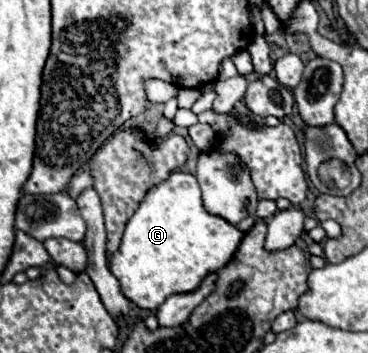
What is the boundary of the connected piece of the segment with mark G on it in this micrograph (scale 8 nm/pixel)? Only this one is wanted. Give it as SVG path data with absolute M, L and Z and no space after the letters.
M174 171L166 181L146 193L136 213L128 219L120 249L110 257L110 271L120 281L120 291L126 299L142 309L156 311L172 293L188 293L196 289L208 273L222 269L234 257L242 237L244 233L236 225L204 209L200 199L200 187L194 175Z

